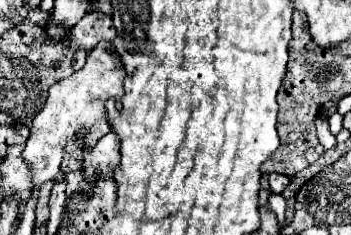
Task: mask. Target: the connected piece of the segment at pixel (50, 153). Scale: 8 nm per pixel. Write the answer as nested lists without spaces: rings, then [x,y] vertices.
[[[98,43],[88,53],[88,59],[82,69],[78,69],[70,77],[50,87],[48,101],[44,109],[34,117],[32,129],[30,129],[32,133],[22,151],[22,157],[30,161],[32,187],[40,187],[46,181],[60,179],[60,163],[66,153],[64,151],[66,139],[72,137],[80,127],[88,129],[88,133],[84,135],[84,143],[90,143],[90,145],[94,145],[94,141],[98,141],[100,135],[104,135],[110,129],[106,121],[106,101],[110,97],[120,97],[124,77],[126,77],[124,65],[118,59],[118,53],[114,51],[112,43]]]

